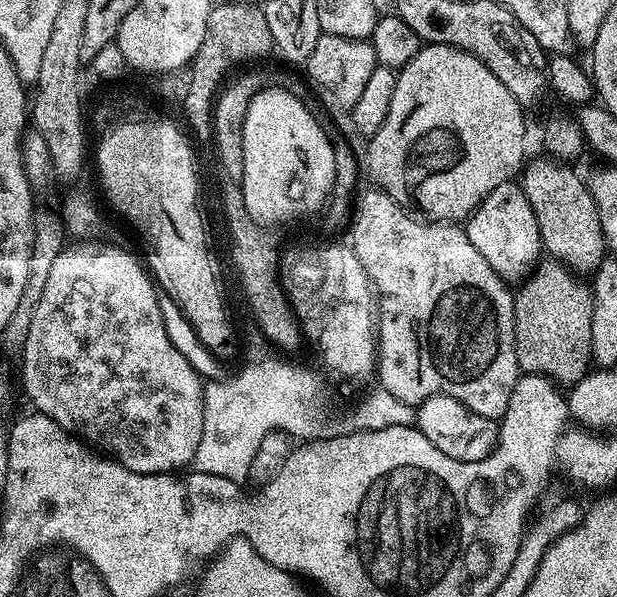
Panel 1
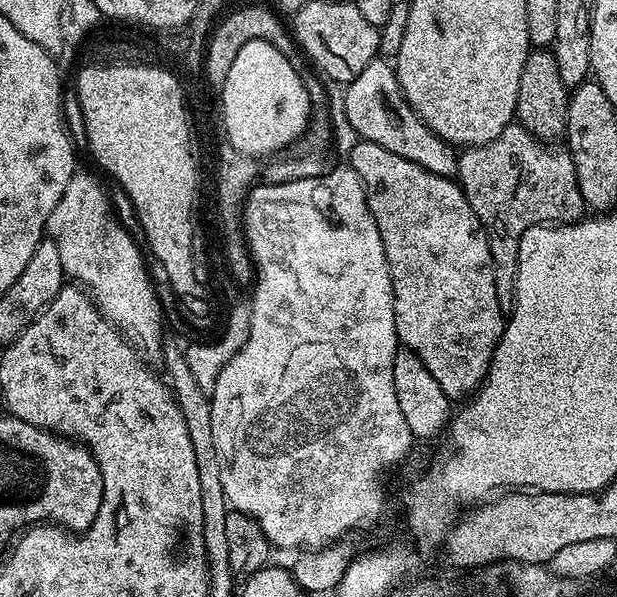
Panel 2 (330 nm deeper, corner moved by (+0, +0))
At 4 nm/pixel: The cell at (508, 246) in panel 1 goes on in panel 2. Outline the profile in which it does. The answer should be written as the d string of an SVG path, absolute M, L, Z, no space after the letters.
M377 58L369 62L366 70L362 70L358 78L351 80L343 92L344 116L359 139L378 142L378 146L390 150L390 154L398 154L398 158L406 158L430 170L430 174L449 178L457 175L457 149L434 134L434 130L430 130L426 122L422 122L422 118L404 97L404 91L396 77L396 69L387 59Z

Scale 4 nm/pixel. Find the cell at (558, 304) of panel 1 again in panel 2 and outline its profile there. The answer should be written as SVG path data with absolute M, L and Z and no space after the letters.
M513 122L507 124L498 138L485 144L465 147L459 153L458 183L464 189L464 196L470 202L474 214L478 214L478 218L484 223L484 229L488 231L498 302L501 308L511 310L516 305L518 250L522 234L526 234L526 230L530 230L535 224L574 224L585 215L586 205L582 190L578 190L578 174L574 170L572 155L568 153L567 147L539 140L537 136L527 132L523 124Z

